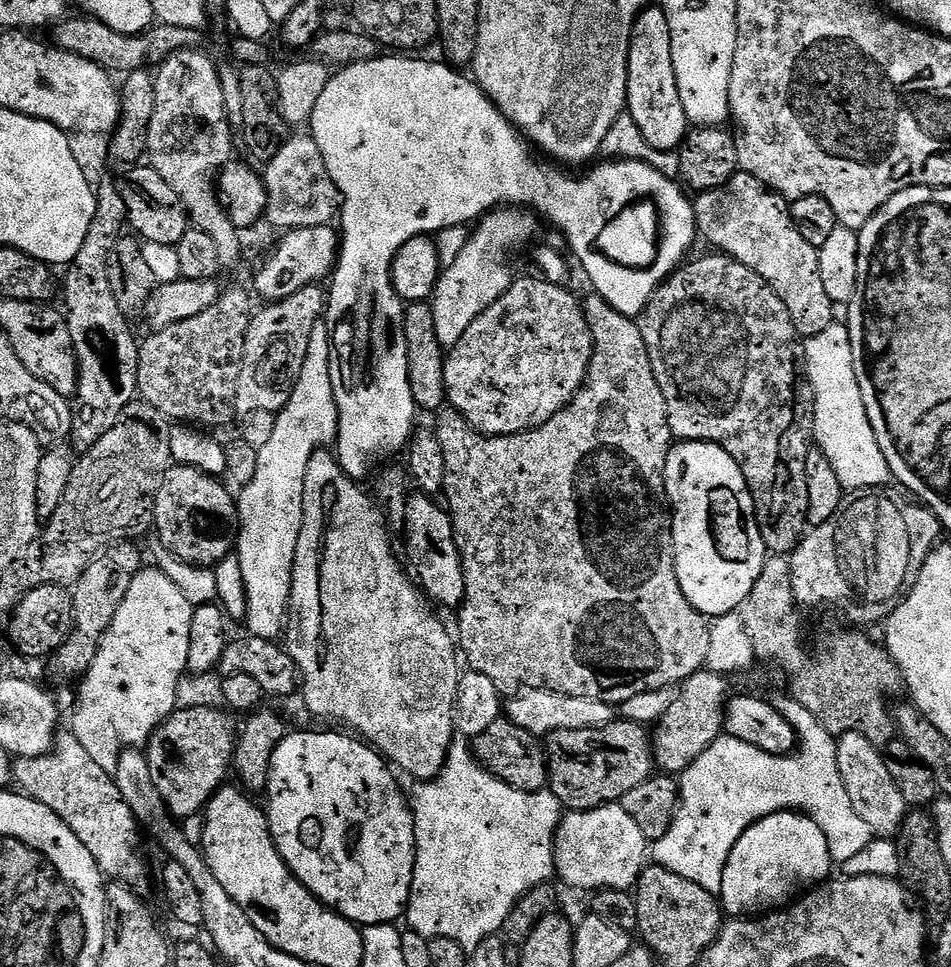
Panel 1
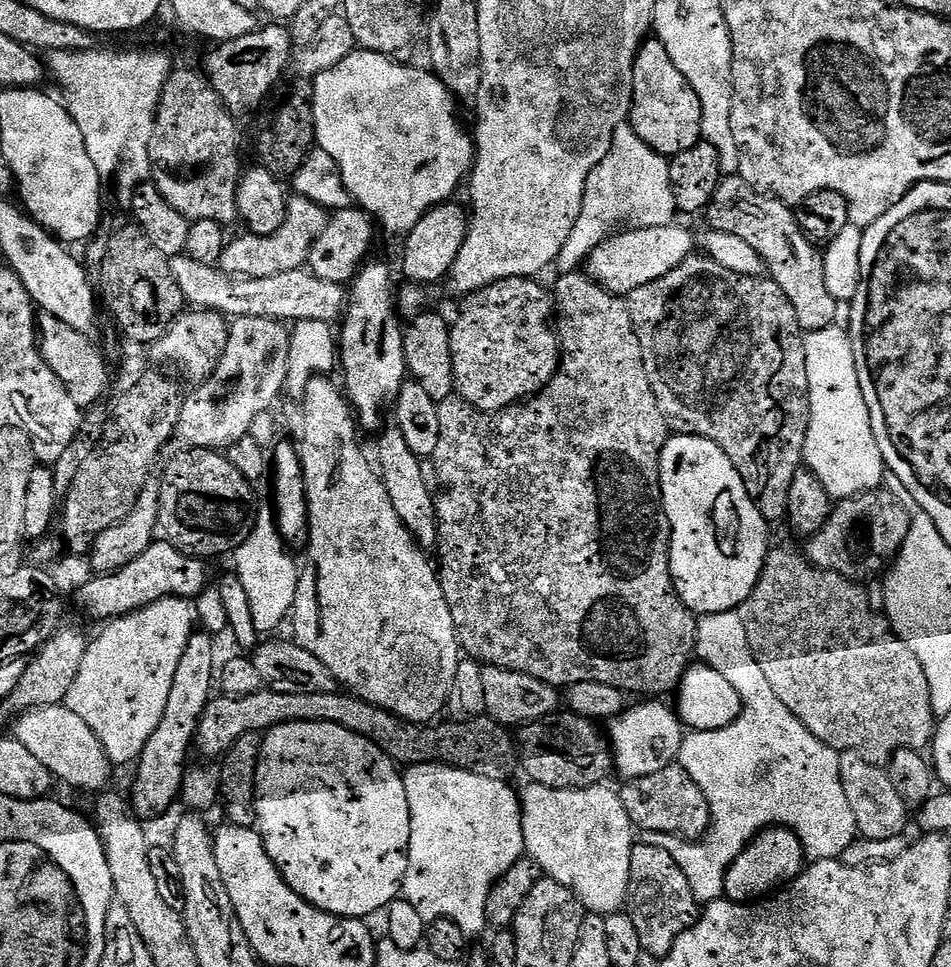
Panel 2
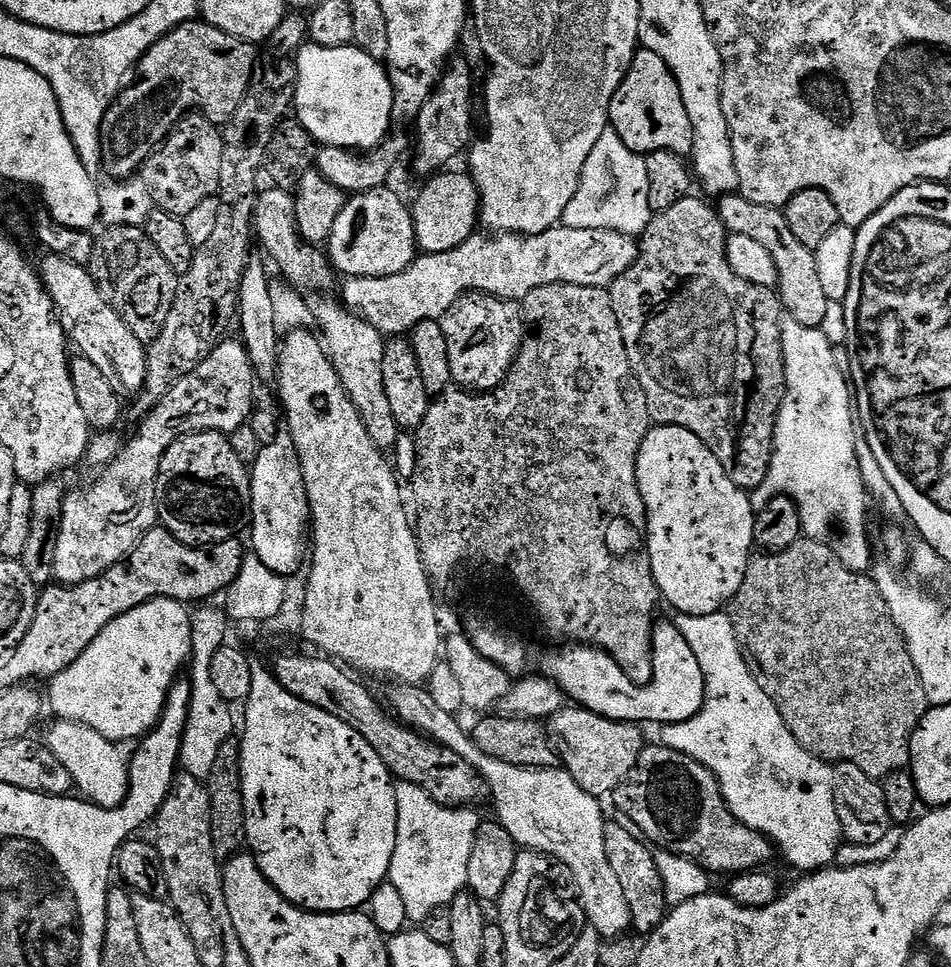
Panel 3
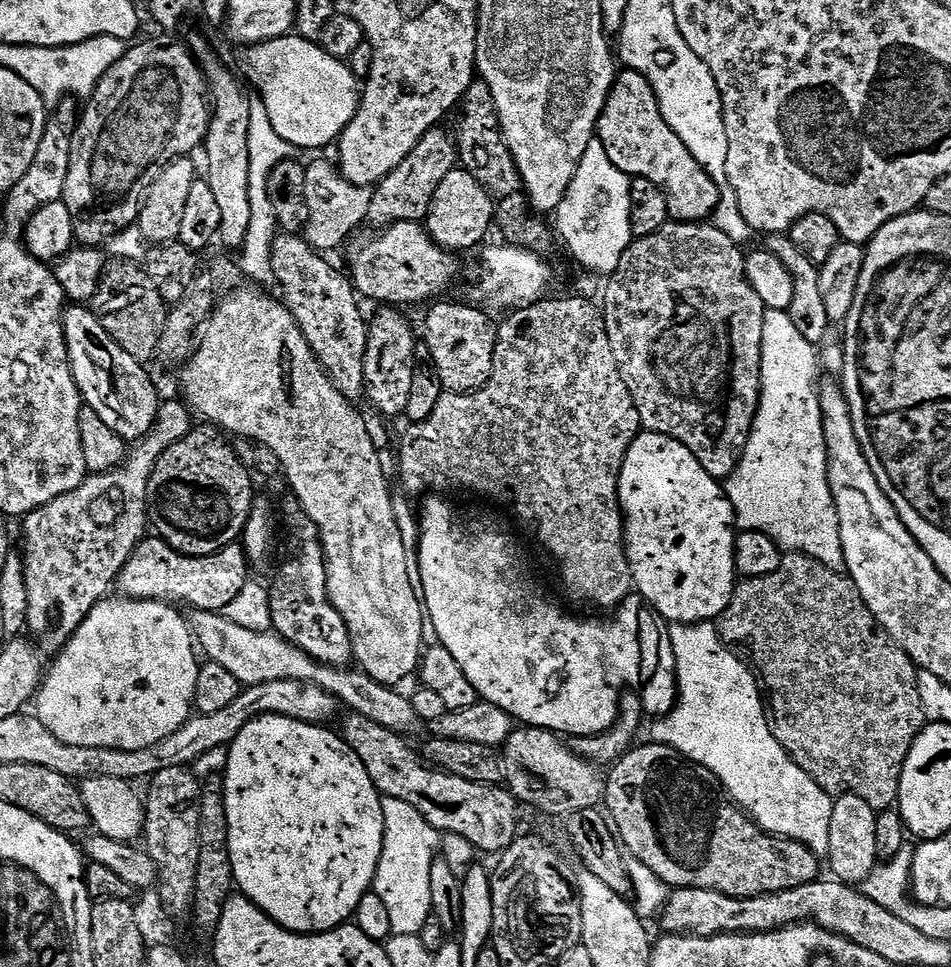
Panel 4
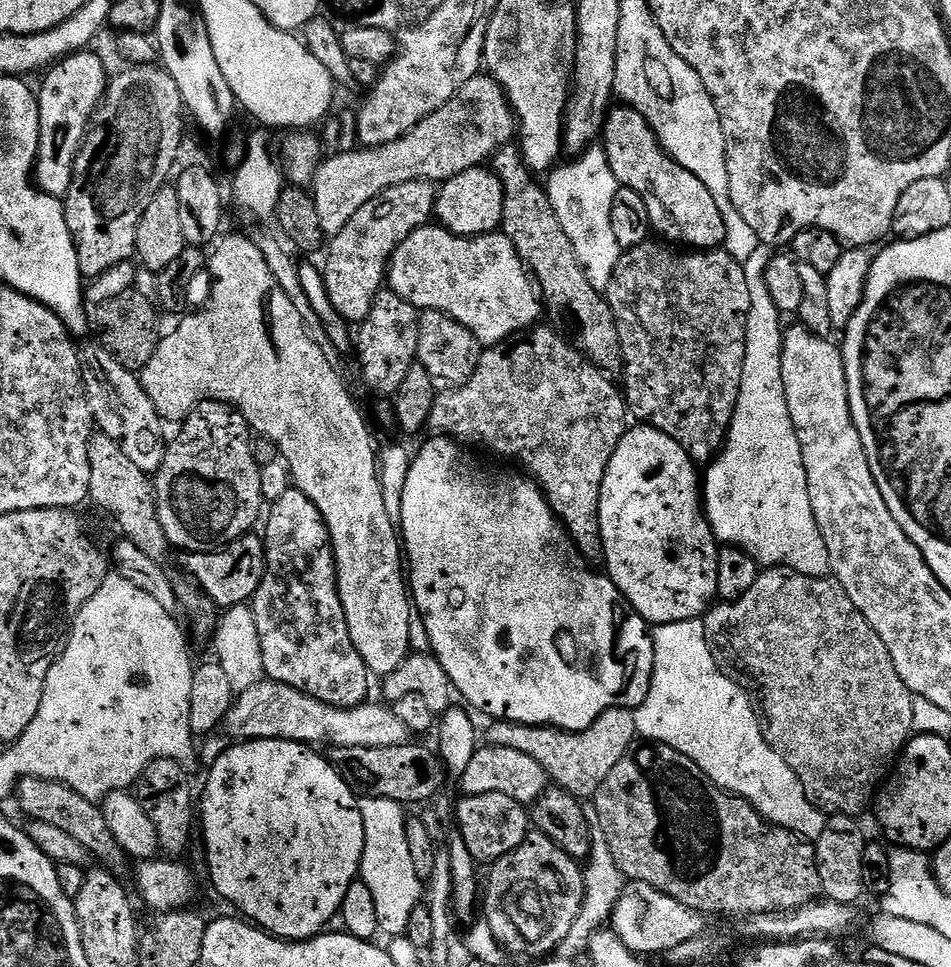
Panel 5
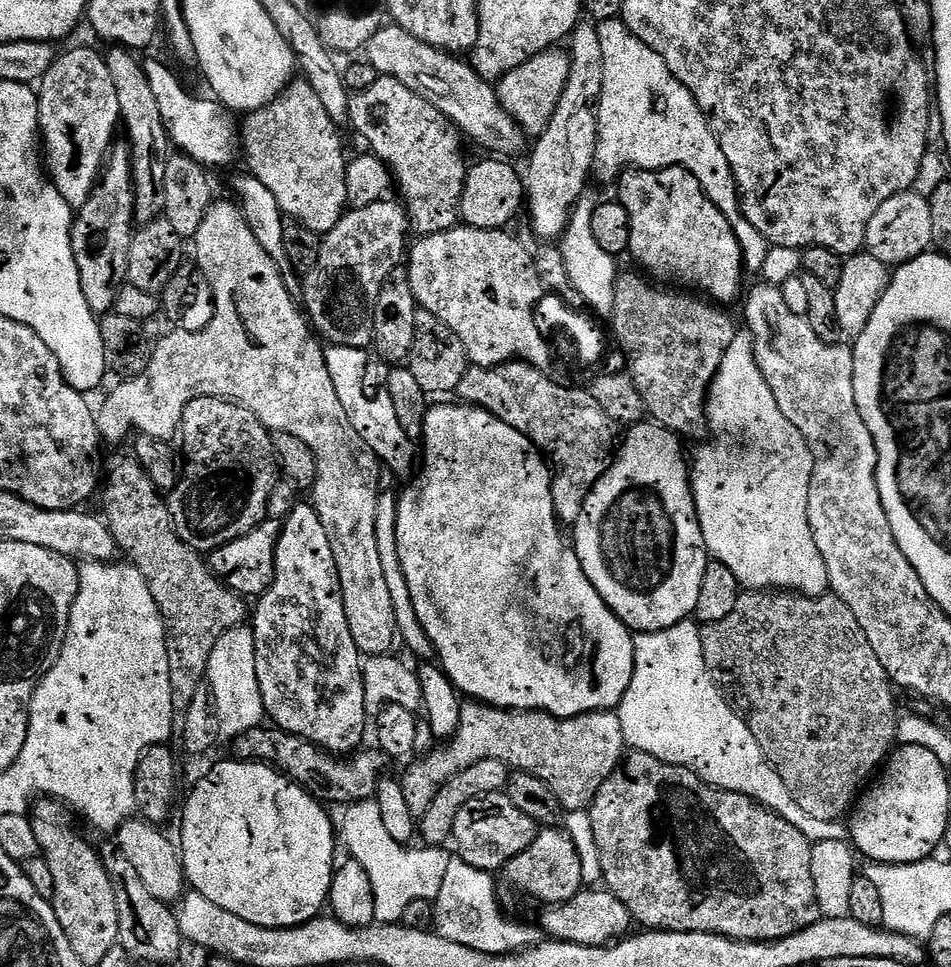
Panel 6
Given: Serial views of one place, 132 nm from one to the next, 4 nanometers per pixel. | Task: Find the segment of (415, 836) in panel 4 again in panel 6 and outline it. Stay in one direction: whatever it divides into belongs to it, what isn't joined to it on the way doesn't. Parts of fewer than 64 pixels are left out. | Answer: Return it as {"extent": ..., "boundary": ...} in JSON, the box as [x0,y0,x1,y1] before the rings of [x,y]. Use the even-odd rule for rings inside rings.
{"extent":[338,799,452,924],"boundary":[[[375,799],[349,804],[343,809],[344,821],[339,821],[338,832],[342,844],[348,847],[347,855],[356,860],[366,874],[370,874],[370,886],[374,886],[374,914],[380,924],[400,924],[411,904],[419,900],[432,902],[439,893],[439,886],[452,860],[440,846],[405,846],[394,842],[386,825],[382,823],[382,810]]]}

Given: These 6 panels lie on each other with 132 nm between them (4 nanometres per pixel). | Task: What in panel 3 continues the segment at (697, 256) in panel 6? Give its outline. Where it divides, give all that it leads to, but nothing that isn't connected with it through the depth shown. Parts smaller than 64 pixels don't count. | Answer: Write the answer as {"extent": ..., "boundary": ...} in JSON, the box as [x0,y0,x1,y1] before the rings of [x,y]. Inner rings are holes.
{"extent":[610,50,694,158],"boundary":[[[647,50],[637,51],[620,91],[612,99],[610,124],[624,145],[637,154],[656,152],[684,158],[692,151],[694,130],[690,126],[690,114],[686,114],[678,82],[668,67]]]}

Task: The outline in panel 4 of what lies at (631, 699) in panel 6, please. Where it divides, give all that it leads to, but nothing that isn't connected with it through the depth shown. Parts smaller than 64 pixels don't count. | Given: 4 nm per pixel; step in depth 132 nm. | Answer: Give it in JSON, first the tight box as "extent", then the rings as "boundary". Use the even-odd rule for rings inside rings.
{"extent":[651,623,833,854],"boundary":[[[715,623],[672,624],[669,629],[666,639],[672,643],[676,659],[678,695],[667,717],[655,721],[651,739],[657,744],[672,746],[677,743],[672,732],[689,732],[686,749],[688,759],[715,777],[718,784],[720,779],[719,787],[755,820],[763,832],[769,832],[772,836],[784,836],[787,840],[797,840],[817,854],[827,853],[833,797],[822,791],[818,782],[814,782],[814,778],[810,778],[802,766],[794,763],[778,738],[774,738],[772,725],[766,715],[766,704],[753,669],[745,661],[744,665],[732,653],[733,649],[720,639]]]}

